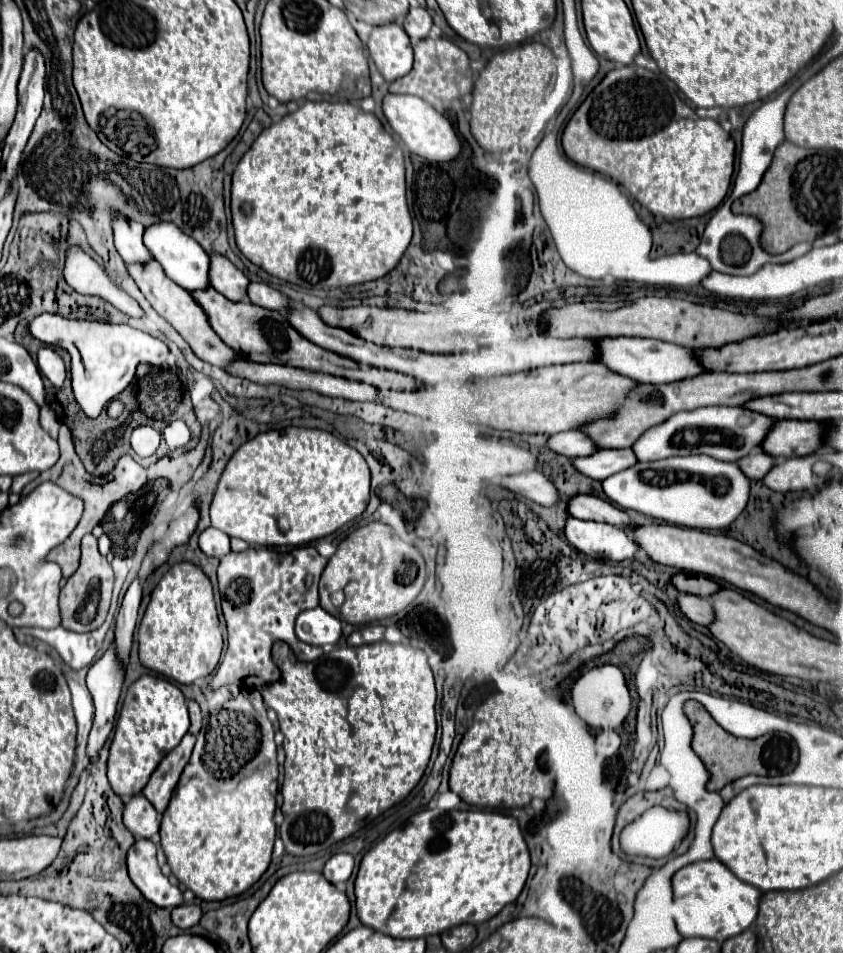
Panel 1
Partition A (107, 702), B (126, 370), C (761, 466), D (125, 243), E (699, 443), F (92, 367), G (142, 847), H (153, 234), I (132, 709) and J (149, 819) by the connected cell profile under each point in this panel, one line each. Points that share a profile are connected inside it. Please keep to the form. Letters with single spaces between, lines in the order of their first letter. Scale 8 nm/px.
A
B F
C
D
E
G
H
I
J

